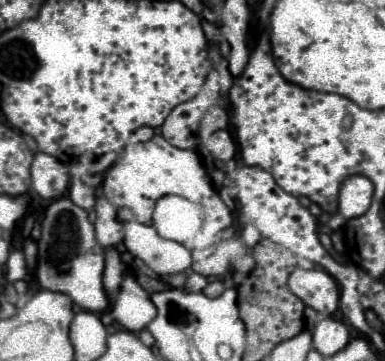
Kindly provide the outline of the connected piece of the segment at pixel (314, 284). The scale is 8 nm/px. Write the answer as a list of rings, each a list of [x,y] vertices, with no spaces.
[[[323,268],[297,269],[289,277],[289,289],[317,313],[331,317],[339,305],[340,289],[336,280]]]

